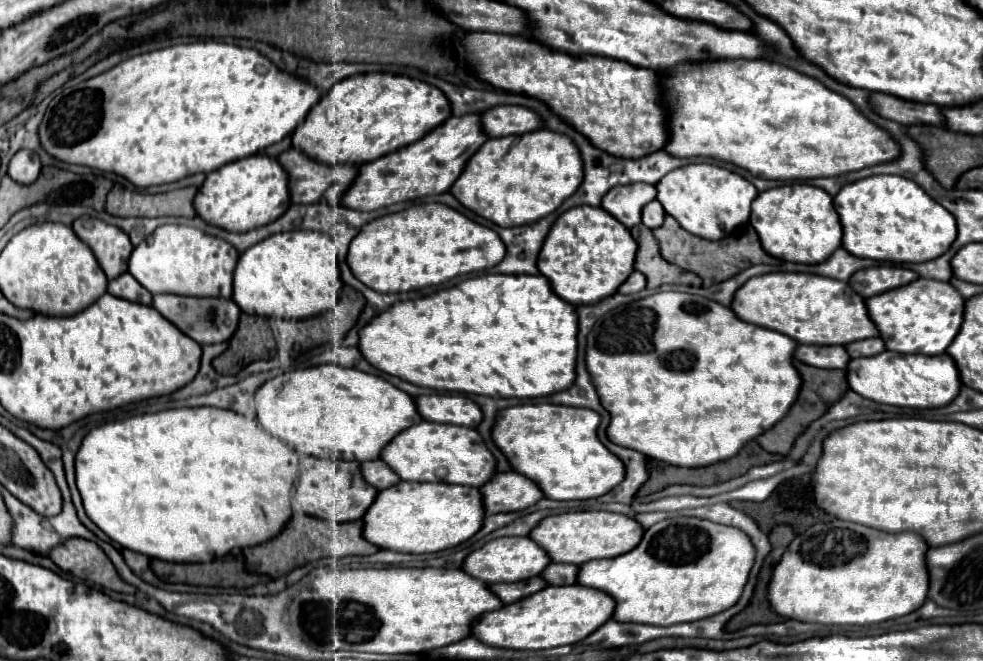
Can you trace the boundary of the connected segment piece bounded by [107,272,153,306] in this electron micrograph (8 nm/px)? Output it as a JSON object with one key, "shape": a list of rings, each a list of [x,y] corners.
{"shape":[[[129,272],[111,280],[107,292],[115,294],[117,298],[123,298],[123,300],[129,300],[129,302],[139,302],[139,304],[145,304],[145,306],[151,306],[151,298],[153,298],[151,292],[145,290]]]}

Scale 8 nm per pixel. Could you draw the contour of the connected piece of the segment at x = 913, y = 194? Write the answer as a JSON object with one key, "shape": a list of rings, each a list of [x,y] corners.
{"shape":[[[869,176],[851,182],[833,198],[843,226],[843,248],[879,262],[927,262],[949,250],[957,238],[955,218],[919,184],[903,176]]]}

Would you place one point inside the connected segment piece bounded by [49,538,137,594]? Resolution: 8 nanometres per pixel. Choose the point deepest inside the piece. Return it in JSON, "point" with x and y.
{"point":[94,565]}

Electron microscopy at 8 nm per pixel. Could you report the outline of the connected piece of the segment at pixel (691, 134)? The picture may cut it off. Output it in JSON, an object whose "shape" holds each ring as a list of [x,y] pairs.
{"shape":[[[703,62],[703,66],[683,66],[683,70],[675,70],[675,74],[667,74],[667,106],[671,106],[671,142],[663,150],[667,154],[675,154],[677,158],[695,158],[707,156],[723,162],[731,162],[739,168],[749,170],[757,178],[765,180],[807,180],[807,178],[825,178],[825,176],[839,176],[845,172],[861,170],[867,166],[875,166],[881,162],[889,162],[899,156],[899,146],[889,134],[869,122],[847,98],[827,90],[821,82],[789,70],[777,62]]]}

